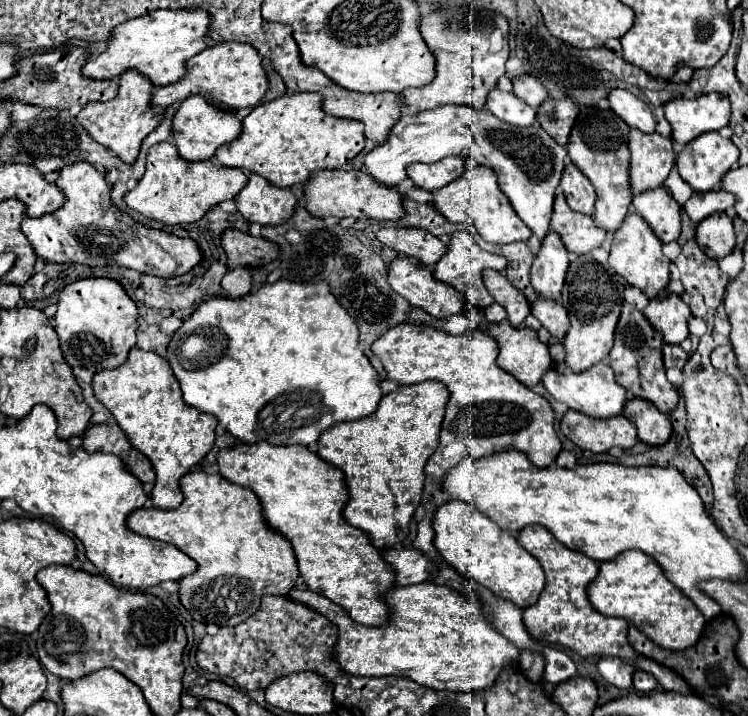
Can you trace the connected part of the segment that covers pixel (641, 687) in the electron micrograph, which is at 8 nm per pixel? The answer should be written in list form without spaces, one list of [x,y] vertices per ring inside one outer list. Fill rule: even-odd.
[[[635,671],[635,675],[633,675],[633,687],[639,693],[651,693],[651,691],[657,689],[657,681],[655,681],[653,675],[649,675],[645,671]]]

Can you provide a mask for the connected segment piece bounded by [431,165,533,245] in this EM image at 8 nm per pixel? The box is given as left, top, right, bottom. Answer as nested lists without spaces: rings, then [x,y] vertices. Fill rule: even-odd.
[[[475,165],[475,167],[467,169],[459,179],[451,181],[449,185],[445,185],[441,189],[435,189],[431,203],[451,223],[473,221],[479,235],[491,243],[505,245],[505,243],[515,243],[515,241],[527,241],[533,235],[529,231],[529,227],[513,211],[509,199],[497,185],[495,173],[489,167]]]

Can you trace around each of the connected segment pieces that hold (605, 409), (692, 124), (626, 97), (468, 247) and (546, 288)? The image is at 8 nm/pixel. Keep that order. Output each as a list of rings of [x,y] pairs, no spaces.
[[[597,363],[591,369],[583,371],[583,373],[573,373],[569,371],[567,365],[553,365],[545,375],[543,381],[545,389],[557,399],[567,403],[573,411],[579,411],[583,415],[589,417],[597,417],[597,419],[607,419],[607,417],[615,417],[623,411],[625,403],[627,403],[627,391],[625,387],[621,387],[615,381],[615,373],[607,363]]]
[[[717,93],[699,95],[695,99],[677,97],[667,101],[663,109],[665,119],[671,125],[671,137],[681,145],[687,145],[707,131],[719,131],[729,123],[731,115],[727,97]]]
[[[613,89],[609,93],[609,107],[611,111],[621,117],[629,127],[635,127],[643,133],[653,133],[655,131],[655,119],[645,101],[635,97],[633,93],[625,89]]]
[[[455,231],[451,235],[451,241],[449,241],[449,249],[447,253],[437,261],[435,265],[435,277],[451,287],[455,287],[457,291],[461,291],[467,299],[467,303],[471,303],[473,307],[479,307],[479,309],[485,309],[493,303],[493,297],[489,295],[489,291],[485,289],[483,285],[483,279],[481,279],[481,271],[483,269],[495,269],[495,271],[501,271],[507,267],[507,259],[501,257],[501,255],[493,255],[493,253],[487,253],[483,251],[475,239],[471,237],[469,231]]]
[[[549,231],[533,261],[529,277],[537,295],[543,299],[559,299],[567,267],[567,249],[561,245],[561,239],[555,235],[555,231]]]

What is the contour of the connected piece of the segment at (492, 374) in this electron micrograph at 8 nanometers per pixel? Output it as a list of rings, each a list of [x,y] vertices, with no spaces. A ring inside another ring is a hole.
[[[397,325],[383,333],[371,351],[381,359],[387,379],[399,385],[413,385],[419,381],[443,383],[451,397],[443,417],[439,449],[429,457],[425,473],[433,477],[435,487],[441,487],[445,471],[457,461],[443,461],[441,449],[453,441],[465,445],[465,455],[485,457],[505,449],[517,449],[537,467],[549,467],[561,451],[561,441],[553,429],[553,409],[549,401],[529,387],[519,383],[513,375],[497,367],[497,343],[489,333],[473,329],[465,335],[449,335],[427,325]]]

